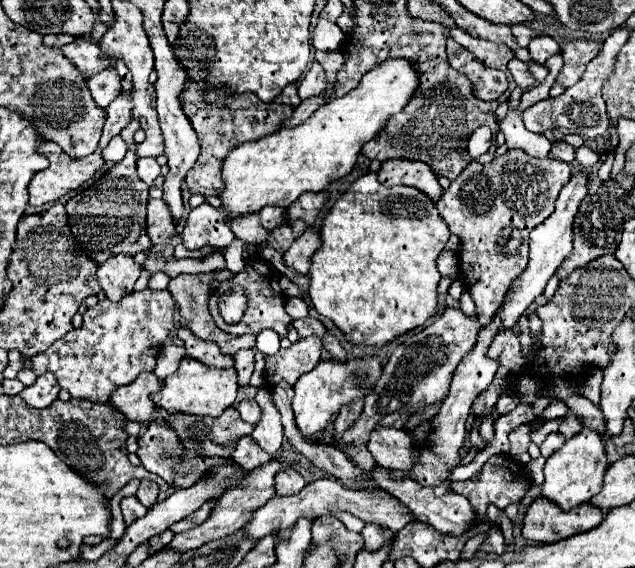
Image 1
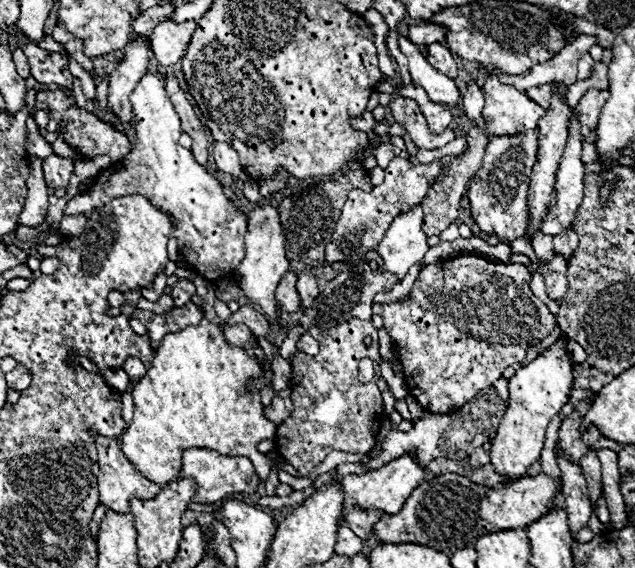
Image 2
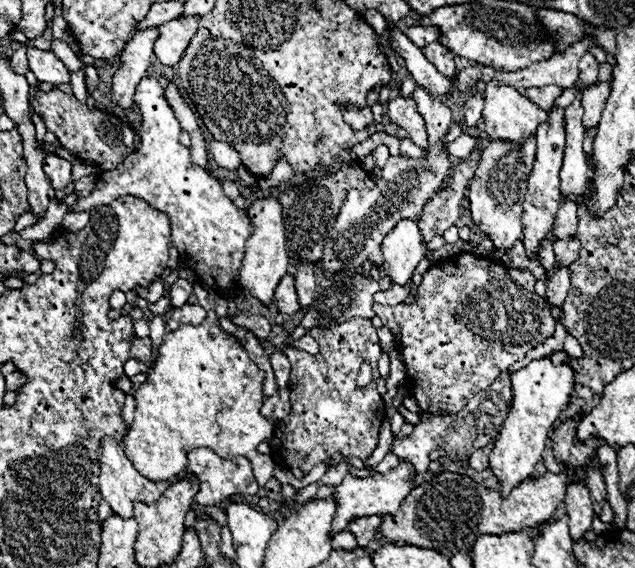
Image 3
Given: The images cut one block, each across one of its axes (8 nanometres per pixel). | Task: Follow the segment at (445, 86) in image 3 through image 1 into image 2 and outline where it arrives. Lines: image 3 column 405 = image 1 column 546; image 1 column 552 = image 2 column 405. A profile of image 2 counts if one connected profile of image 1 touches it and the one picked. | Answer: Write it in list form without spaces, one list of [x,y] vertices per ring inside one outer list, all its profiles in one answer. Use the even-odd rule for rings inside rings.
[[[400,36],[398,44],[400,44],[400,50],[408,58],[408,68],[410,68],[412,82],[420,84],[426,90],[430,100],[434,100],[438,104],[444,104],[448,108],[456,108],[462,100],[456,82],[452,78],[444,76],[442,72],[438,72],[436,68],[432,68],[428,64],[428,60],[418,52],[418,48],[408,38]]]

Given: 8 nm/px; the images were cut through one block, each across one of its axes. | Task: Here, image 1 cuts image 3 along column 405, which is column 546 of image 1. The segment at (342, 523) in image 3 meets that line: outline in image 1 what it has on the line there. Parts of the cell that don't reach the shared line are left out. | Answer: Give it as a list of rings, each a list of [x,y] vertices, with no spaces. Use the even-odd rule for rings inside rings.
[[[584,428],[580,434],[570,438],[562,448],[558,448],[544,464],[544,484],[542,494],[544,498],[552,500],[562,510],[572,510],[574,506],[580,506],[588,502],[594,494],[600,492],[604,472],[608,468],[604,442],[596,430]]]

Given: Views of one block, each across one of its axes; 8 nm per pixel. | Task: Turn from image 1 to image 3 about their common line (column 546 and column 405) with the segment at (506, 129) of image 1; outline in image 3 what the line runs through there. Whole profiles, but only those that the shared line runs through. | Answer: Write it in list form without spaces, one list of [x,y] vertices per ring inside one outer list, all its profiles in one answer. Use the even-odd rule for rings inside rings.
[[[404,138],[404,140],[402,140],[400,150],[402,150],[402,154],[404,154],[406,158],[424,158],[424,154],[426,154],[426,150],[424,150],[424,148],[414,146],[408,138]]]

